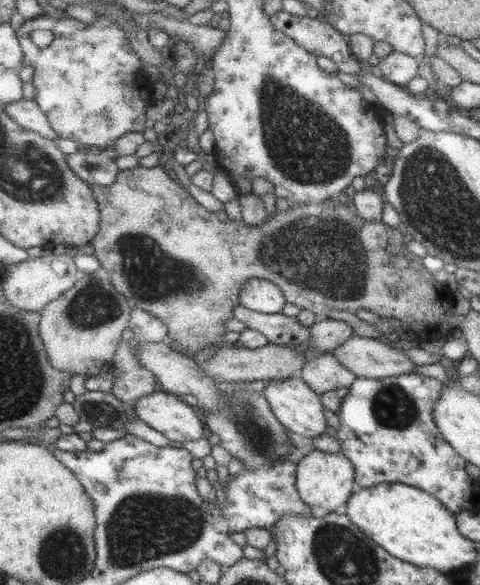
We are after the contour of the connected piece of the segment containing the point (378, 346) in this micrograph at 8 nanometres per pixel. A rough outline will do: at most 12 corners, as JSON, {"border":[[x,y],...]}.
{"border":[[351,335],[331,354],[356,378],[415,374],[383,338]]}

